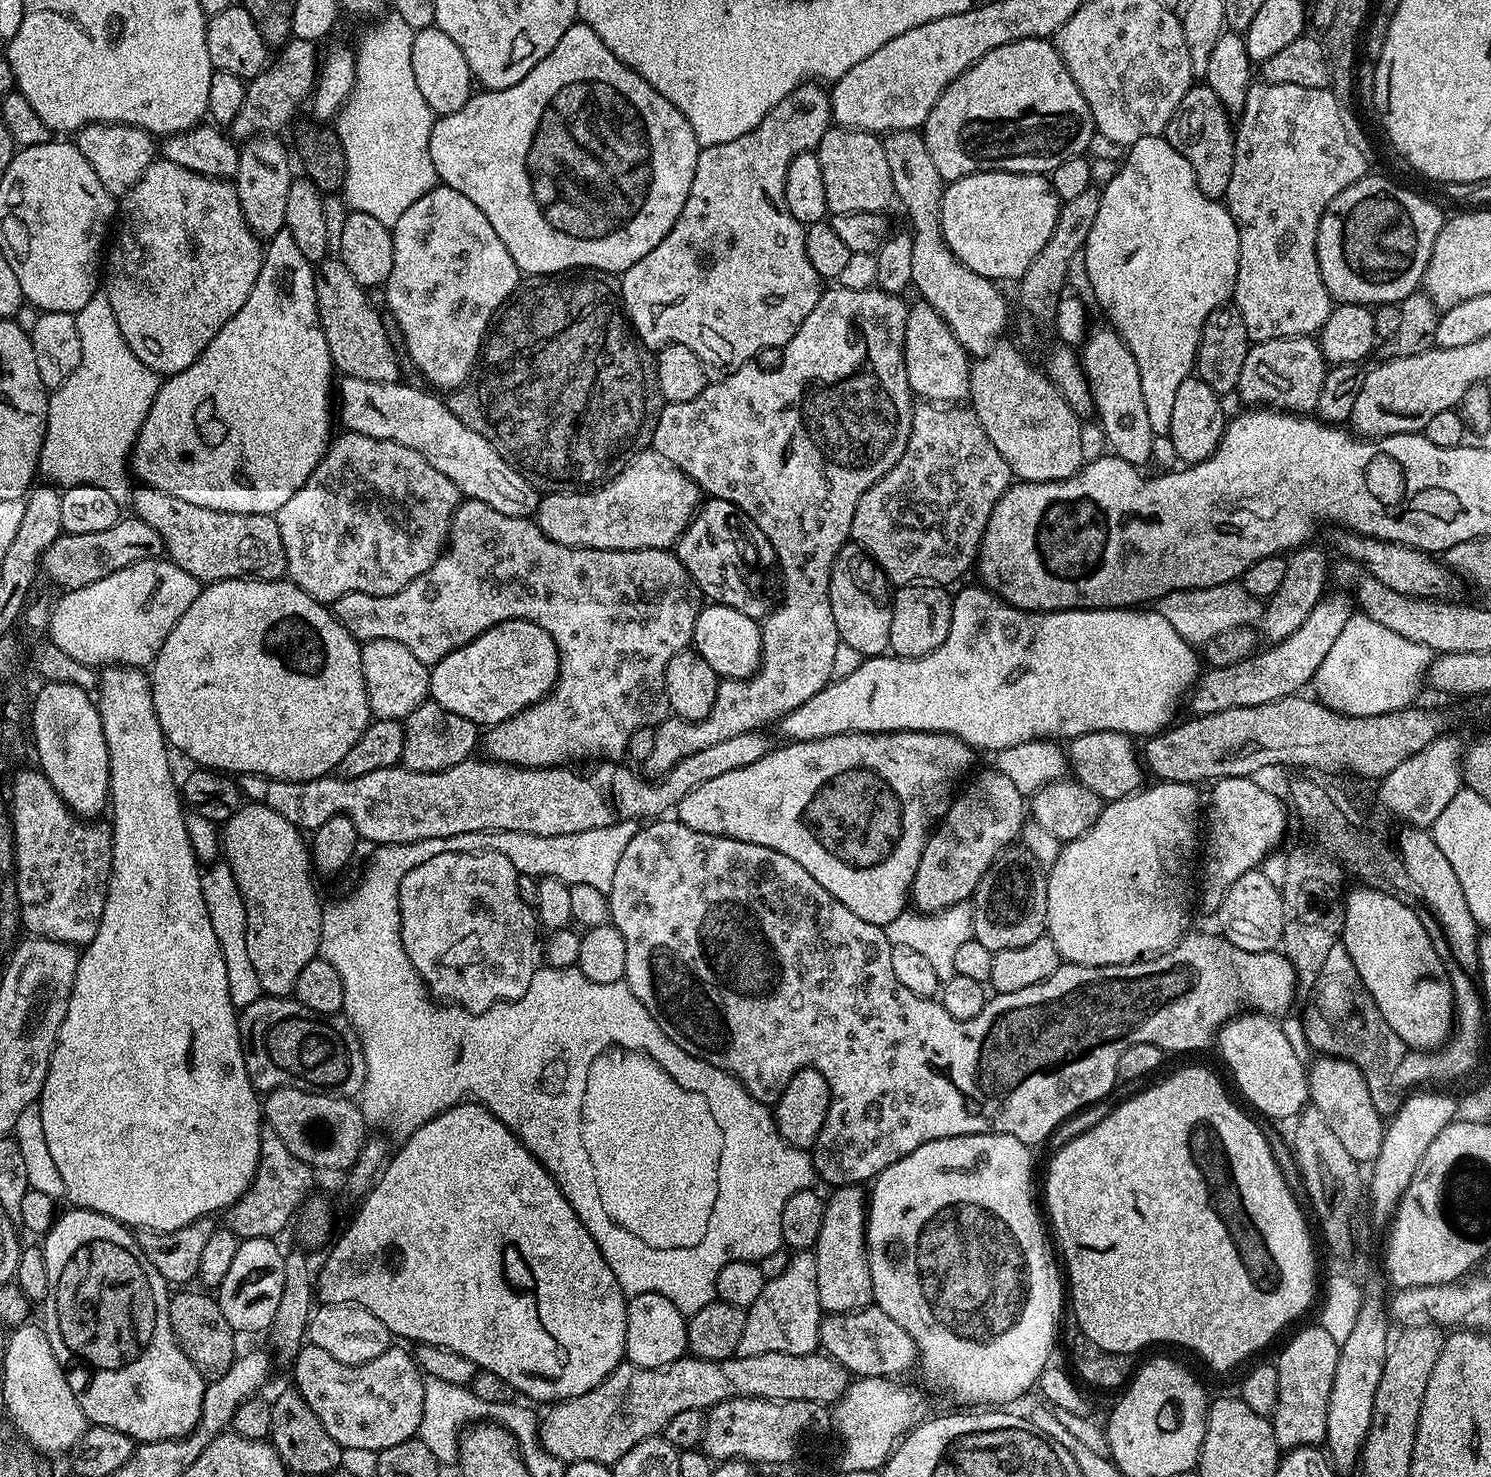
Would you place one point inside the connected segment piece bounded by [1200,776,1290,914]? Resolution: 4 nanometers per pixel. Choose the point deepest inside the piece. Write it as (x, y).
(1245, 821)

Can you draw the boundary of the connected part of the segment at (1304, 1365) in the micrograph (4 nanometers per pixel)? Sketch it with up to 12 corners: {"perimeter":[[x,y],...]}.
{"perimeter":[[1304,1328],[1274,1360],[1282,1450],[1324,1444],[1340,1345]]}

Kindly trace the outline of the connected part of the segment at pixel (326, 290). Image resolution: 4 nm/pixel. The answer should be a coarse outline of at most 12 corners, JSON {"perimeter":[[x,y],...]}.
{"perimeter":[[319,261],[316,309],[337,373],[399,381],[369,293]]}

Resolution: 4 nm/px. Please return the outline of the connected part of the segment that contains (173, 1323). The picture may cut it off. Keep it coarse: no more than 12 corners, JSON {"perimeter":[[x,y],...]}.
{"perimeter":[[176,1290],[170,1326],[205,1381],[236,1361],[238,1336],[215,1295]]}

